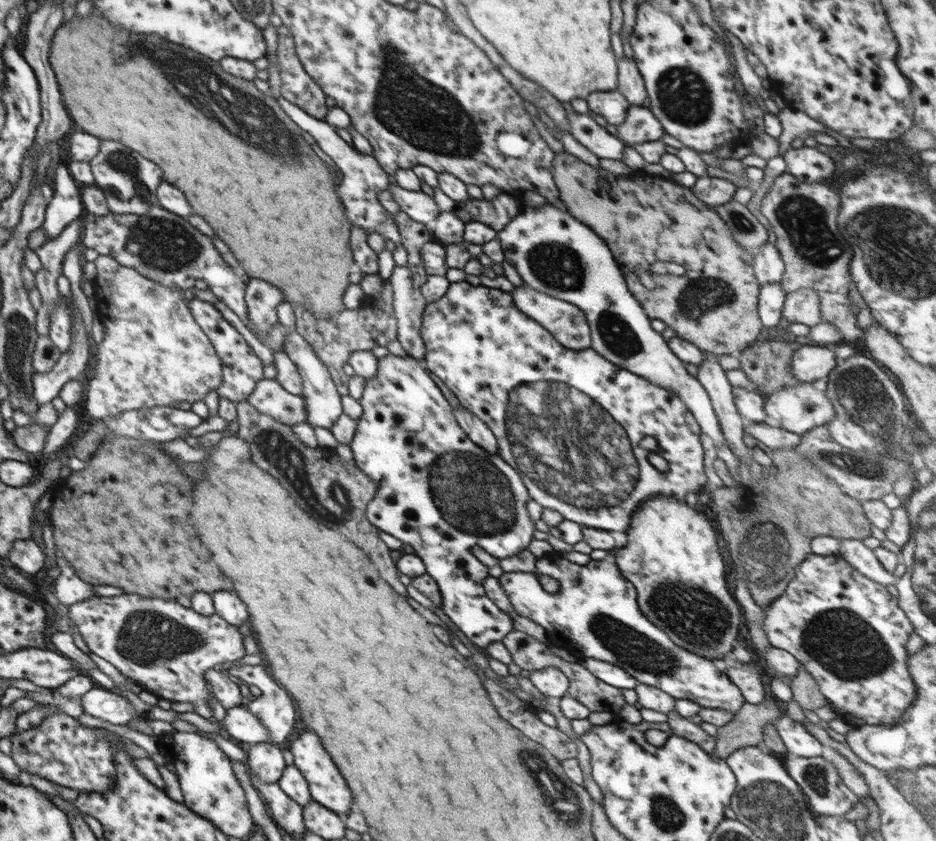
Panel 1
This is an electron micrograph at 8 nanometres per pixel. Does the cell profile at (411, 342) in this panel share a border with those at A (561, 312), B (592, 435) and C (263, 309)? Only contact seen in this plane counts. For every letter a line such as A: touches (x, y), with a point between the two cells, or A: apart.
A: apart
B: touches (420, 333)
C: apart

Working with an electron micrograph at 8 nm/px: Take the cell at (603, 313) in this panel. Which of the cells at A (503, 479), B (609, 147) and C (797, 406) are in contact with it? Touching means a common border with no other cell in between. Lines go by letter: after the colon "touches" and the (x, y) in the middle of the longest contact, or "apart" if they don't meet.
A: apart
B: apart
C: apart

